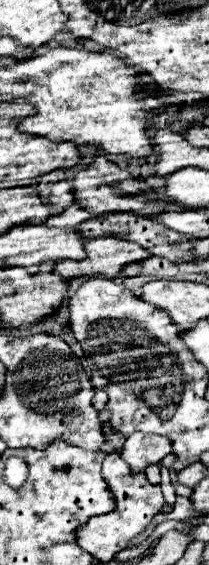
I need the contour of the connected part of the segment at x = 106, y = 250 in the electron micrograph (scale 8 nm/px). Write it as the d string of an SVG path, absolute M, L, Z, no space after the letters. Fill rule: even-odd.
M109 236L89 240L85 248L87 248L85 260L57 262L55 274L61 274L65 278L75 278L75 276L117 278L127 264L141 262L147 258L147 250L141 248L139 244Z

